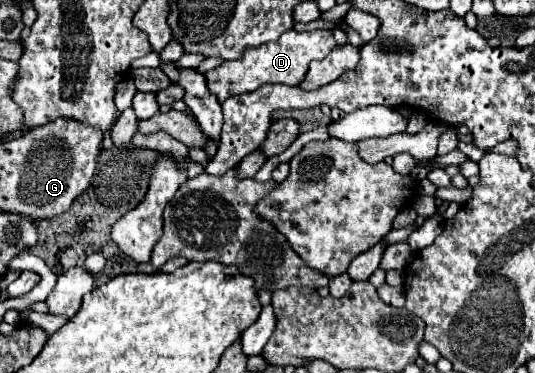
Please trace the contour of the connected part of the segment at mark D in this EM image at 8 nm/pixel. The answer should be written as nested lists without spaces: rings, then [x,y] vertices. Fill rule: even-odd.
[[[314,30],[314,32],[284,32],[278,42],[262,44],[262,48],[250,48],[242,60],[234,60],[230,64],[220,64],[214,70],[206,72],[206,86],[210,94],[218,98],[222,104],[228,96],[240,96],[258,90],[264,84],[286,84],[286,86],[298,86],[306,72],[308,64],[312,60],[324,58],[332,48],[336,46],[336,40],[332,38],[332,30]]]

